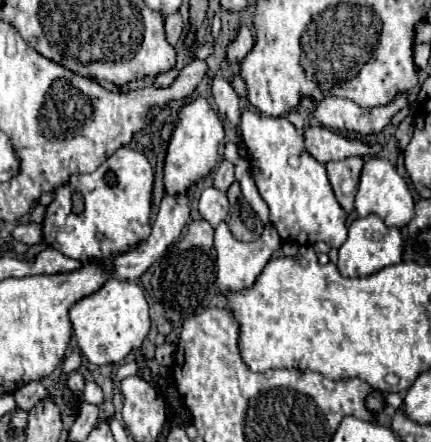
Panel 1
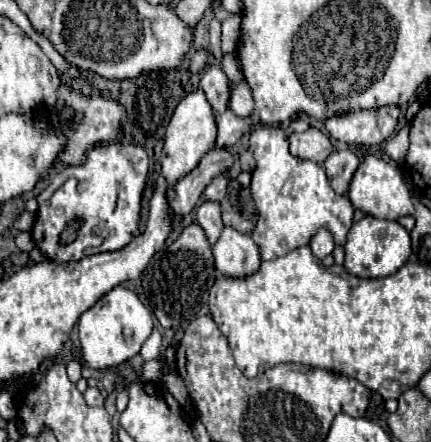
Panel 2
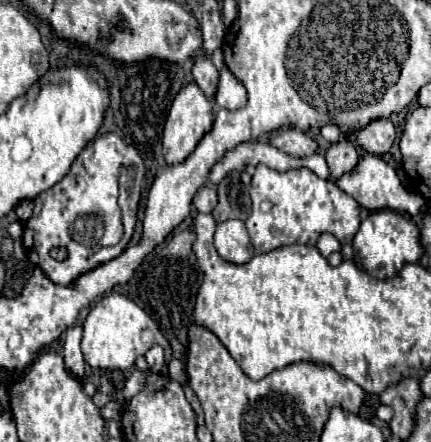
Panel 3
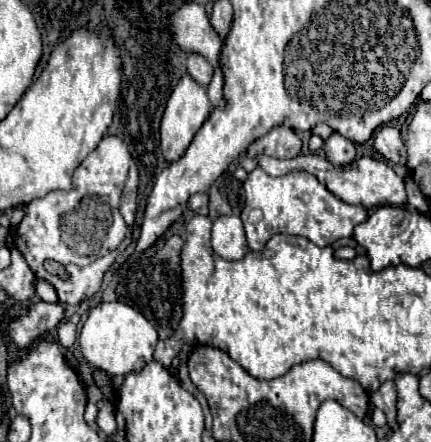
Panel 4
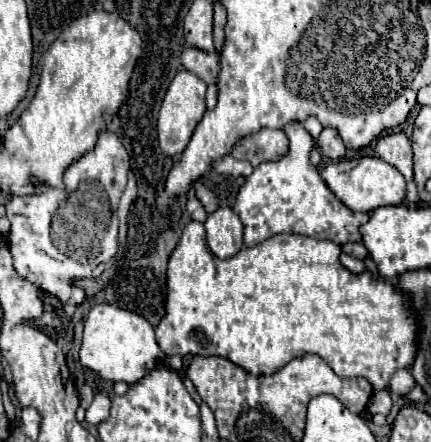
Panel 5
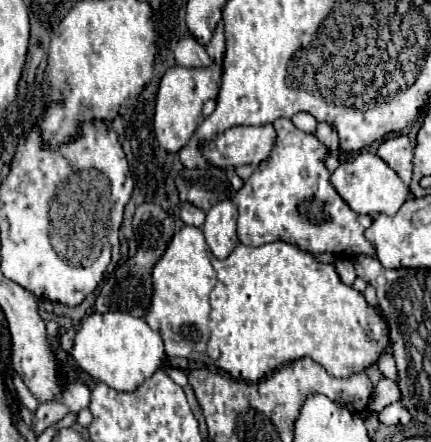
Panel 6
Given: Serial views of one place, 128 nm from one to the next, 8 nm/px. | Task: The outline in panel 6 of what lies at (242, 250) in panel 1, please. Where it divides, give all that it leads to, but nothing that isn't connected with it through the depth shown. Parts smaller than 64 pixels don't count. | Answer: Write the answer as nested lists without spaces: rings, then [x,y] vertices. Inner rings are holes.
[[[230,200],[214,204],[206,212],[206,222],[202,232],[206,236],[206,244],[216,258],[226,258],[238,244],[236,236],[236,220],[238,210]]]

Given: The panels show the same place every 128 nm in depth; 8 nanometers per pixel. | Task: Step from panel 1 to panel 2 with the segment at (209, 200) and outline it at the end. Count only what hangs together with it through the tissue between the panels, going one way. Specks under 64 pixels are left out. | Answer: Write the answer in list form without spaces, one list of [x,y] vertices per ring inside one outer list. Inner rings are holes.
[[[202,202],[202,206],[196,212],[196,220],[206,232],[206,238],[210,246],[216,244],[220,232],[222,232],[222,218],[220,218],[220,206],[216,202]]]

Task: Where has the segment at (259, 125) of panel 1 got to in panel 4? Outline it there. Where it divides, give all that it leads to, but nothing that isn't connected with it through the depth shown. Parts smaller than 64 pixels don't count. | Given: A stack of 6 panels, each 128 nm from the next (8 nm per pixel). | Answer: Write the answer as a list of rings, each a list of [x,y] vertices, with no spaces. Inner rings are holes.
[[[216,68],[214,72],[214,78],[208,86],[208,98],[214,106],[224,106],[224,98],[222,98],[222,84],[224,84],[224,78],[222,78],[222,72],[220,68]],[[254,168],[246,182],[246,206],[240,214],[250,250],[260,250],[274,234],[294,234],[312,240],[316,246],[334,244],[340,238],[350,238],[354,226],[368,218],[362,206],[350,206],[338,200],[326,186],[322,186],[316,176],[304,170],[292,170],[286,176],[272,178],[262,168]]]

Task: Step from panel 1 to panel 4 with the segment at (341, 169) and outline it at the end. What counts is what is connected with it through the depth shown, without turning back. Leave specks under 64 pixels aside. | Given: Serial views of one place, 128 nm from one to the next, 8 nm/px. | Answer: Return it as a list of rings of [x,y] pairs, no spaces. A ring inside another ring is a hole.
[[[336,132],[330,134],[330,136],[324,140],[324,152],[326,152],[328,160],[330,160],[332,164],[336,164],[336,166],[350,164],[350,162],[354,160],[354,156],[356,156],[354,144],[352,144],[348,138],[344,138],[344,136],[336,134]]]

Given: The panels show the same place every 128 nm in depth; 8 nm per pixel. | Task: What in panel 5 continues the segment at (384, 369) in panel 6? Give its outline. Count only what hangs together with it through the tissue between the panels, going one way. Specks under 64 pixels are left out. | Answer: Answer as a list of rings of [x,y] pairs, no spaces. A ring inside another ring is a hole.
[[[404,368],[404,370],[396,370],[390,378],[390,390],[394,388],[396,394],[406,394],[410,388],[414,388],[414,380],[412,380],[412,374]]]

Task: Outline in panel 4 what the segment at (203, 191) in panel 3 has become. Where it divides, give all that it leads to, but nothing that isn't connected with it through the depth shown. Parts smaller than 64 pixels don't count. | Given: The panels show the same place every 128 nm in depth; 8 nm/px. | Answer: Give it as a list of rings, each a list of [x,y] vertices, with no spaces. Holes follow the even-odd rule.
[[[194,194],[194,196],[190,198],[188,206],[190,206],[192,212],[196,212],[196,214],[200,214],[200,216],[206,216],[206,214],[208,214],[208,196],[206,196],[206,194]]]

